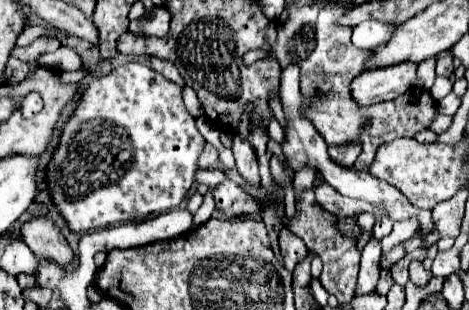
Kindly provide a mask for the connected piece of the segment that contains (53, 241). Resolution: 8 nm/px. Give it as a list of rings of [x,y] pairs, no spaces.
[[[35,217],[23,223],[21,237],[37,257],[51,257],[61,265],[69,265],[73,251],[61,235],[57,223],[49,217]]]

